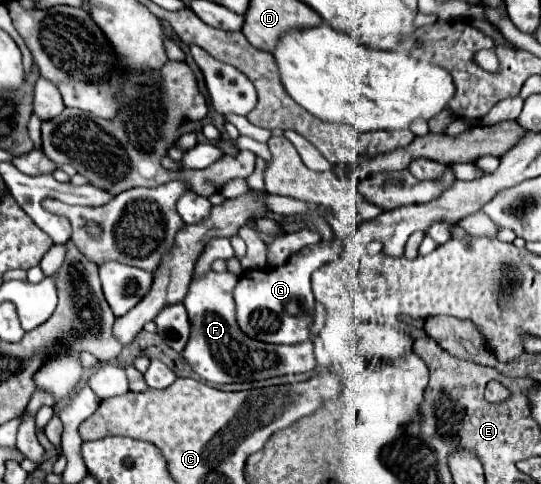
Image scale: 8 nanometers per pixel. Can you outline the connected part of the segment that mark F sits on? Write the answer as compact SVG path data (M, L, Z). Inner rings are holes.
M207 272L203 280L191 282L189 294L183 300L191 322L191 338L183 350L183 358L187 360L187 364L211 384L251 382L313 370L315 354L311 342L279 346L259 342L243 334L233 310L233 288L237 282L239 276L235 276L233 272Z

